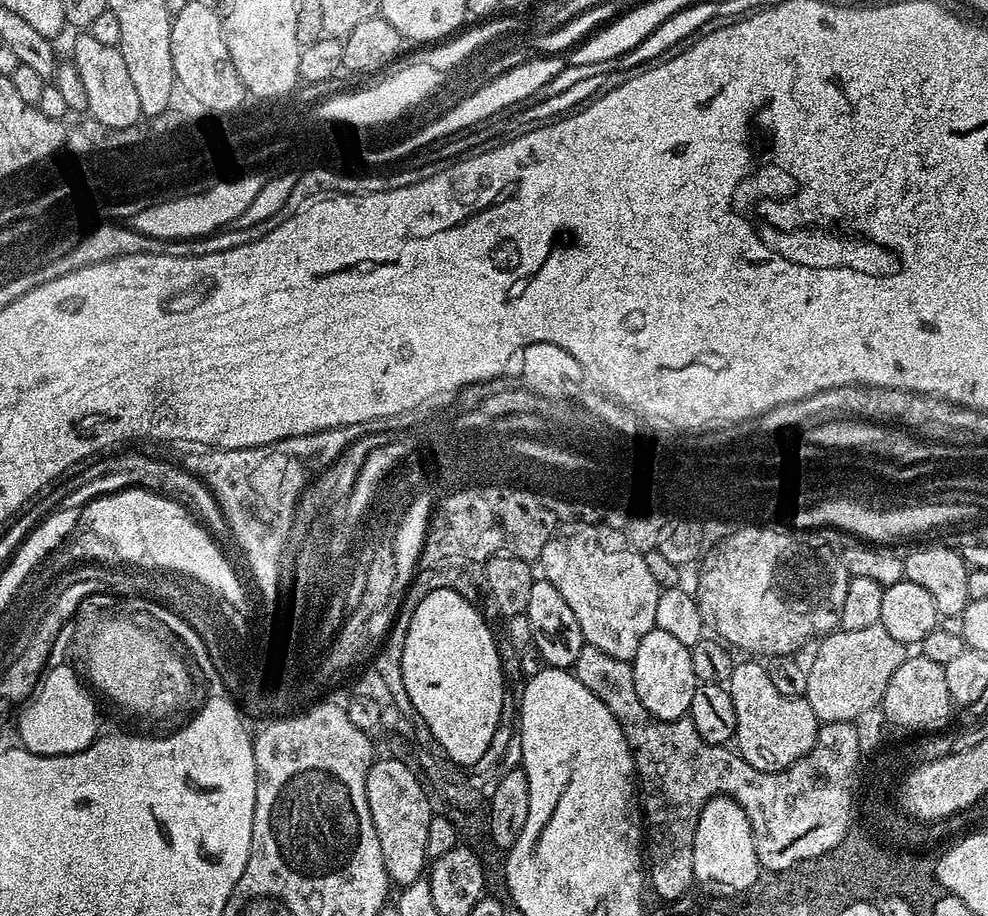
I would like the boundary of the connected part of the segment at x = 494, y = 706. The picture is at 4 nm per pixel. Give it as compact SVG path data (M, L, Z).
M454 589L434 590L427 594L426 598L418 604L417 610L410 621L410 628L406 633L406 644L402 653L402 681L405 683L406 693L412 703L412 711L417 717L424 719L424 724L428 727L430 735L436 739L436 744L448 755L447 759L452 762L462 762L458 760L475 760L480 762L484 759L486 748L490 746L490 740L494 735L495 727L499 724L499 716L502 714L502 702L506 695L504 689L504 679L506 673L500 662L500 652L497 648L497 637L492 637L492 632L488 629L488 624L484 621L484 616L471 604L472 600L467 595L456 593Z

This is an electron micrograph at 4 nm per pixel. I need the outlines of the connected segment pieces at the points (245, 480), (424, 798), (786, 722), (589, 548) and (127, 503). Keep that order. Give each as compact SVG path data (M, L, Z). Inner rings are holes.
M351 424L314 434L282 438L278 442L270 442L262 446L224 450L221 453L217 448L213 448L205 456L189 456L188 461L180 462L186 471L202 479L205 486L212 491L218 506L221 507L222 514L225 515L226 522L229 523L230 529L234 532L237 544L248 555L248 561L252 561L252 568L255 568L256 576L259 577L260 588L263 588L263 592L268 598L273 597L273 592L276 592L277 560L279 560L284 536L287 536L292 504L297 502L296 492L299 491L300 485L308 486L310 482L307 471L318 472L319 465L323 463L327 469L331 468L349 448L359 441L363 426L363 424Z
M389 758L373 759L366 774L366 802L374 822L374 834L378 834L378 846L382 846L382 862L388 879L396 886L421 879L430 864L427 839L434 809L428 801L429 789L419 778L418 772Z
M744 658L744 661L733 663L732 673L727 685L730 698L734 702L734 718L736 719L736 735L734 737L735 751L754 766L759 772L780 772L788 768L795 760L803 758L815 744L821 723L816 719L814 710L810 710L804 696L787 696L778 694L774 682L770 682L767 667L759 659Z
M582 530L578 534L569 537L556 537L555 543L548 544L546 550L542 550L538 561L543 579L554 584L555 589L566 598L567 605L574 610L578 623L582 628L585 645L602 650L610 654L610 658L632 661L638 654L638 646L642 646L642 638L650 634L650 630L656 627L654 613L658 610L658 598L662 589L658 582L650 574L643 555L631 547L608 548L605 541L596 542L594 530Z
M129 487L89 501L81 508L80 519L84 522L84 528L94 530L112 542L118 552L134 550L136 562L176 566L196 574L206 584L232 598L234 576L224 562L226 556L211 534L204 534L196 528L198 521L180 503L145 488Z

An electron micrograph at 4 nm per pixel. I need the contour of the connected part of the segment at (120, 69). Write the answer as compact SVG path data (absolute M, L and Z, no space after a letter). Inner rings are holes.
M80 34L72 44L70 61L77 68L86 89L89 102L87 115L93 120L102 122L107 128L125 128L141 123L138 93L126 71L126 62L122 59L119 47L105 46L91 34Z

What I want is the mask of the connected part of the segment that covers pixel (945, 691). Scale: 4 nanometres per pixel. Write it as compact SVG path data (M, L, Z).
M922 654L915 655L905 655L902 666L894 670L894 675L886 685L882 709L893 729L909 728L912 734L931 733L947 725L944 723L951 718L954 705L950 698L950 689L946 687L944 665L930 662L930 658Z

